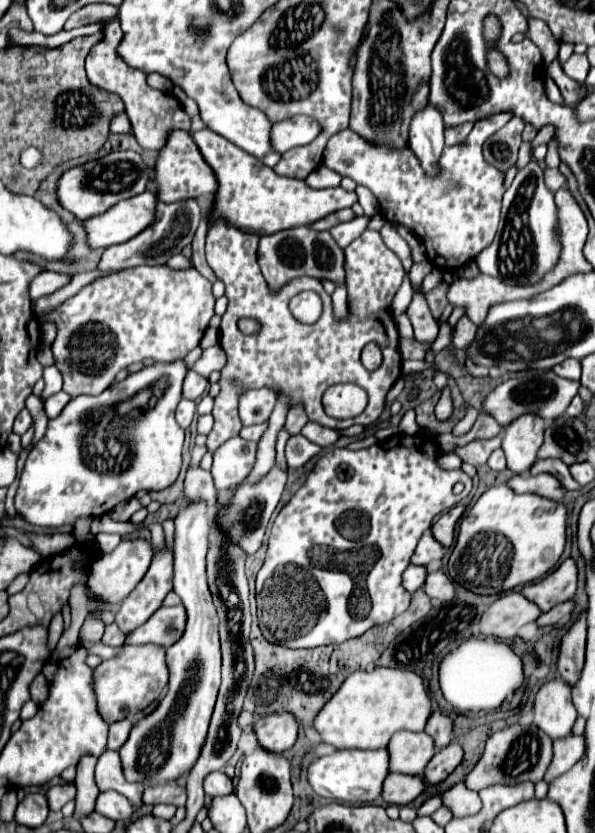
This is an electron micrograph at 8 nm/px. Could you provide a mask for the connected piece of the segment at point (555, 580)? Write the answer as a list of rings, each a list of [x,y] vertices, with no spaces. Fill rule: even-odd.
[[[567,558],[557,570],[535,584],[527,584],[521,588],[521,594],[535,602],[541,612],[551,610],[559,602],[567,602],[573,598],[577,590],[577,566],[571,558]]]

